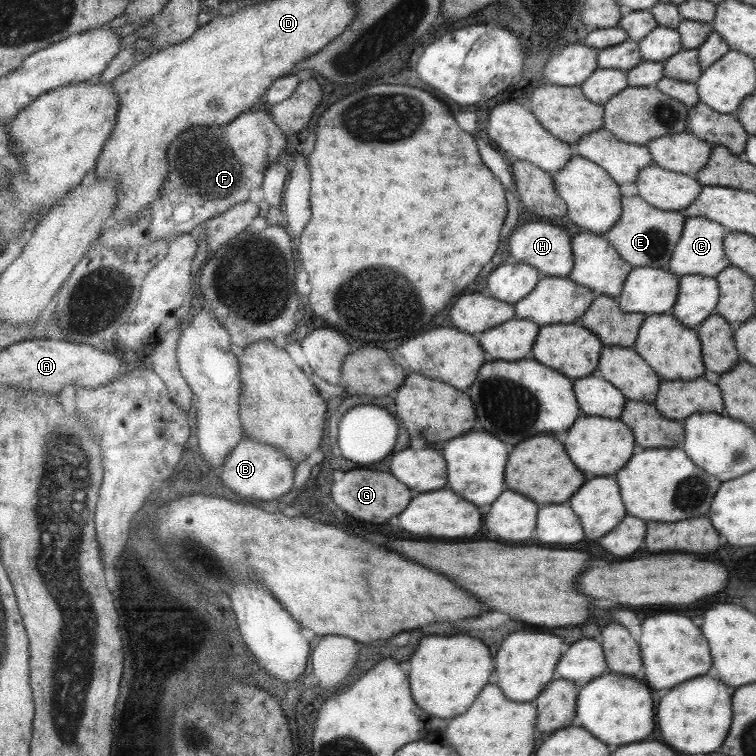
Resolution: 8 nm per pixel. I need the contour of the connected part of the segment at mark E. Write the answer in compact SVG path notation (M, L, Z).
M621 196L621 214L619 220L604 232L602 236L607 239L617 251L617 254L632 267L651 267L668 270L668 262L673 249L679 240L685 215L680 211L659 210L639 196Z

